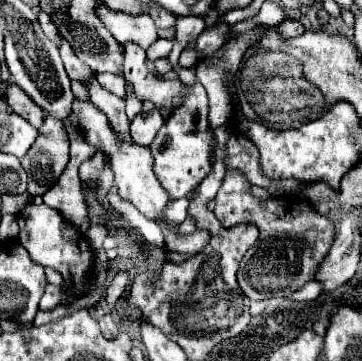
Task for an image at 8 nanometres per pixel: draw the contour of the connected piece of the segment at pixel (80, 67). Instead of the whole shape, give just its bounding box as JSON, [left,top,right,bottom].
[60,40,94,82]

